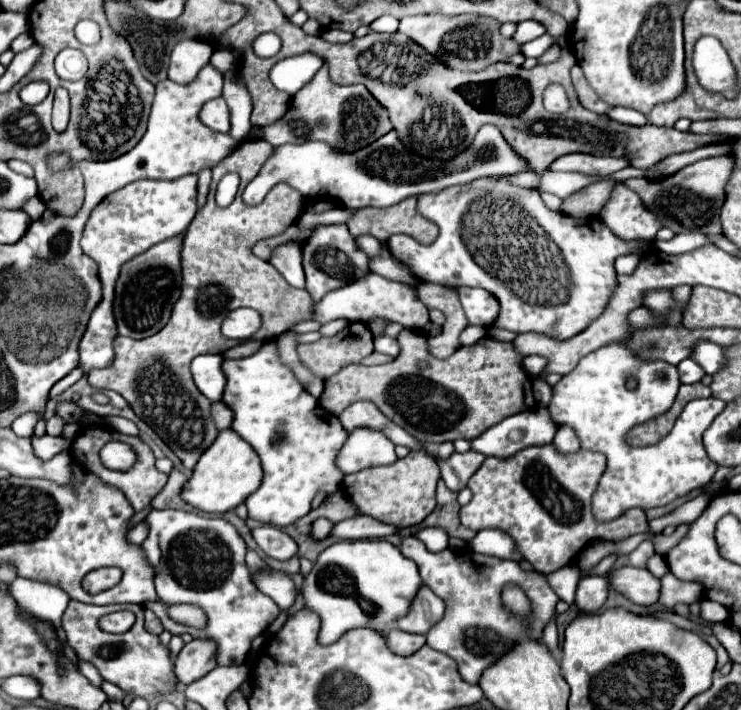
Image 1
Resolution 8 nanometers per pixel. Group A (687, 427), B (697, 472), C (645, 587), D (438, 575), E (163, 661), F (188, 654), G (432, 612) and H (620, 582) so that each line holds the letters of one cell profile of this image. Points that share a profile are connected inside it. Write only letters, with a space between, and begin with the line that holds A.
A B
C H
D
E
F
G

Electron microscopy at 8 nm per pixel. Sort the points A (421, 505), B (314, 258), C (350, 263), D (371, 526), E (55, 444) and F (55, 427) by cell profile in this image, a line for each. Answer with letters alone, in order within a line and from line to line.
A
B C
D
E
F

